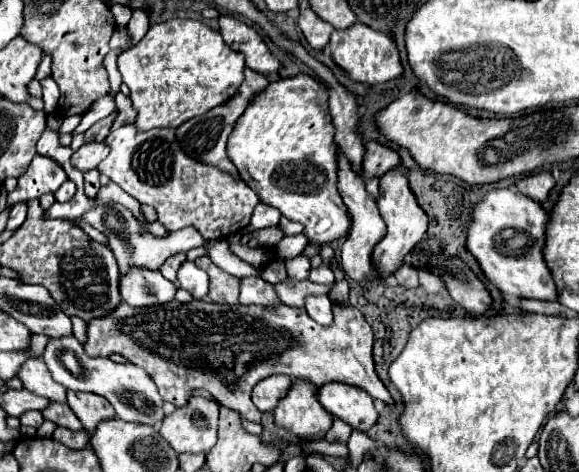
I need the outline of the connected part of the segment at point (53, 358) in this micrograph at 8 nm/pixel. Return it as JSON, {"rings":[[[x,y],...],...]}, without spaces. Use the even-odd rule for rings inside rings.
{"rings":[[[67,336],[67,340],[49,340],[49,344],[47,344],[45,352],[43,352],[43,360],[45,360],[45,364],[49,366],[53,378],[59,380],[59,384],[63,384],[65,388],[75,390],[75,392],[93,392],[93,394],[99,394],[99,396],[107,398],[107,400],[111,402],[111,406],[115,408],[119,420],[153,424],[153,422],[157,422],[157,420],[161,418],[159,414],[161,414],[163,400],[161,400],[161,396],[159,396],[159,392],[157,392],[151,376],[149,376],[145,370],[141,370],[139,366],[135,366],[135,364],[117,364],[117,362],[111,362],[109,358],[91,358],[91,356],[87,356],[87,352],[83,350],[83,346],[75,340],[75,336]],[[63,352],[73,352],[73,354],[79,358],[79,362],[81,362],[81,366],[83,366],[83,376],[73,376],[73,374],[61,364],[59,356],[61,356]],[[131,394],[137,394],[137,396],[141,396],[141,398],[147,400],[145,412],[139,412],[133,404],[127,404],[127,402],[121,400],[123,396],[131,396]]]}

